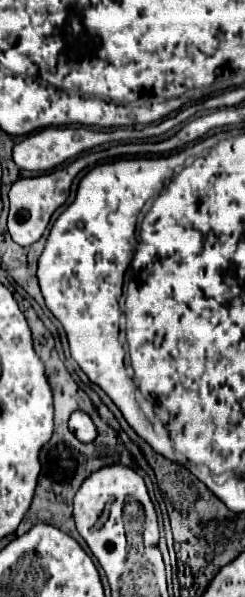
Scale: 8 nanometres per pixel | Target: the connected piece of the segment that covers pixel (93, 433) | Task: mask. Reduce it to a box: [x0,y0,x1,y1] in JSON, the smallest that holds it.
[69,410,97,444]

